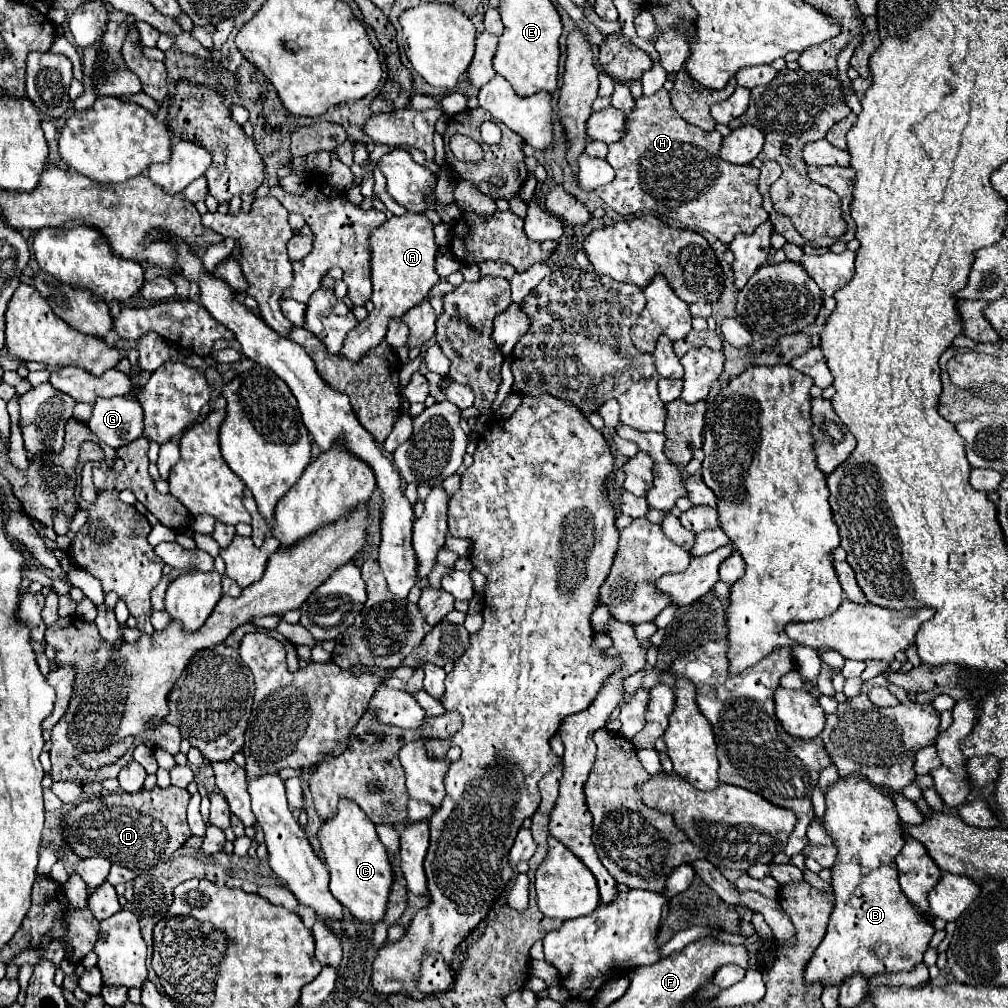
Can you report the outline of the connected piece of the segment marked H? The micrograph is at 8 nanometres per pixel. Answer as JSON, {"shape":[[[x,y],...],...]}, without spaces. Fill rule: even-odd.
{"shape":[[[666,89],[652,97],[642,95],[628,117],[620,141],[608,145],[606,161],[614,167],[614,181],[596,189],[616,213],[630,215],[652,211],[680,221],[692,229],[704,229],[730,245],[738,233],[752,233],[768,219],[758,193],[758,169],[752,165],[730,165],[720,159],[722,135],[706,133],[686,123],[672,107]]]}

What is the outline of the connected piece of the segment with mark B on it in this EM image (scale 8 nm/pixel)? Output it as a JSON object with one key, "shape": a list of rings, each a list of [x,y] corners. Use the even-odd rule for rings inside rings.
{"shape":[[[838,779],[826,793],[824,827],[838,849],[832,867],[834,911],[826,937],[804,969],[804,983],[840,985],[844,977],[854,973],[870,979],[878,973],[914,969],[922,963],[936,929],[902,895],[898,885],[894,857],[900,853],[904,839],[896,805],[866,779]]]}

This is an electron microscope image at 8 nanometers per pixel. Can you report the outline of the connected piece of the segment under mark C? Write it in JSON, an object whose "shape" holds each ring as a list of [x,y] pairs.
{"shape":[[[342,797],[338,809],[318,829],[320,857],[330,871],[332,895],[362,923],[378,923],[384,917],[386,901],[392,889],[392,871],[386,855],[386,847],[376,835],[374,823],[368,821],[366,813]]]}

